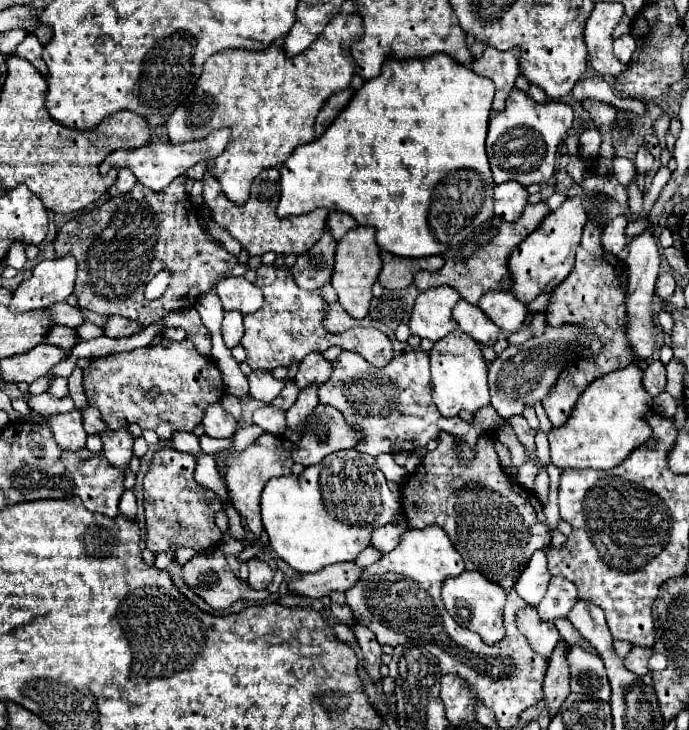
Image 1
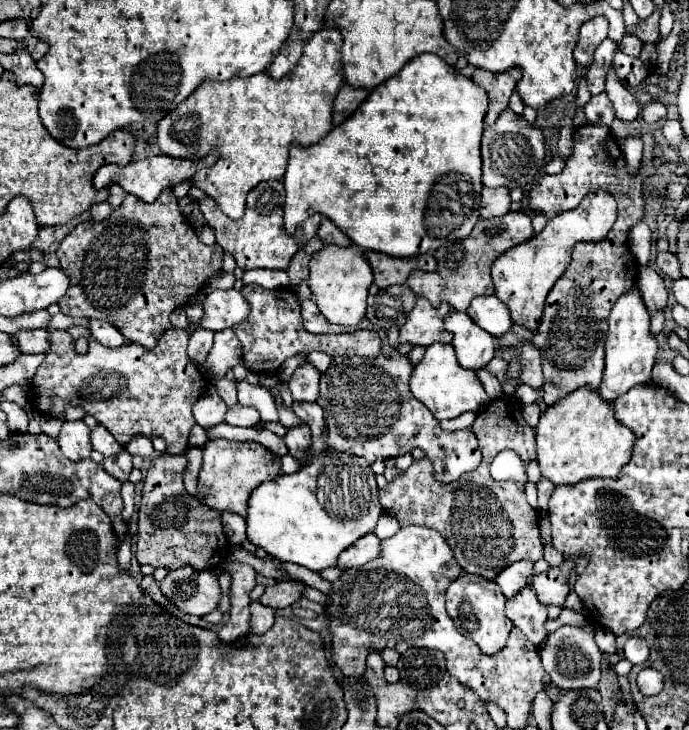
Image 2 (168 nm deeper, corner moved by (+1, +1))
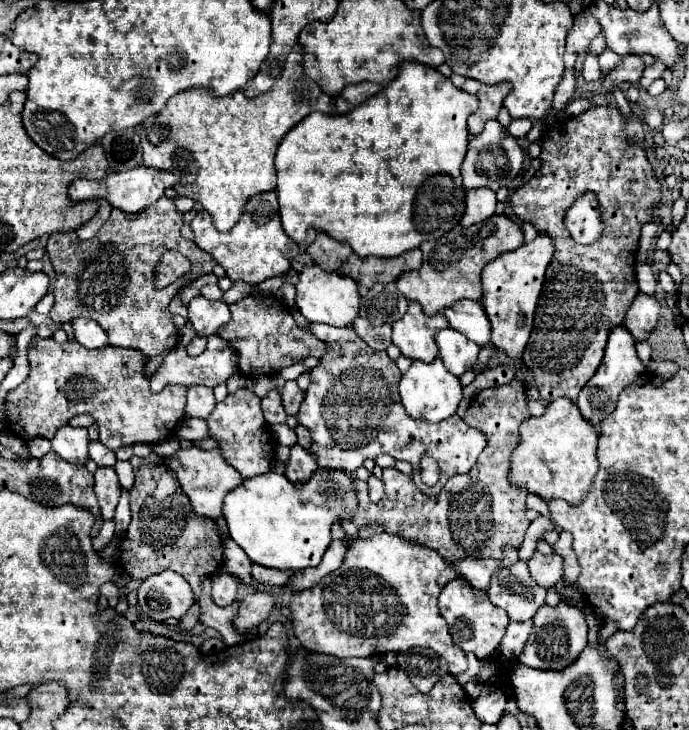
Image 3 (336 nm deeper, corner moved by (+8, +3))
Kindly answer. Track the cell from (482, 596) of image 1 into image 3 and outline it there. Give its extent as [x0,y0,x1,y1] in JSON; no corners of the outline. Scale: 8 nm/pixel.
[438,576,510,658]

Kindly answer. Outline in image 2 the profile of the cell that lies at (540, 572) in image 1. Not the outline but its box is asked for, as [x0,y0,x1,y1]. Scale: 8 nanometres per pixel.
[495,562,533,598]

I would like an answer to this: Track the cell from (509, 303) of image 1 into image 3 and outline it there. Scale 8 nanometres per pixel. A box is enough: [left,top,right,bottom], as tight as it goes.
[444,300,492,346]

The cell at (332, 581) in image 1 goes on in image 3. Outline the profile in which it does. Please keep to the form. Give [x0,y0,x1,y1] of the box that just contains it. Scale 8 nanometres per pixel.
[234,592,274,632]

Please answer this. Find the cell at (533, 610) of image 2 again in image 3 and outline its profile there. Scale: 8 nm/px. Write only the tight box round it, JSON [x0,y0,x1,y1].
[488,562,546,622]

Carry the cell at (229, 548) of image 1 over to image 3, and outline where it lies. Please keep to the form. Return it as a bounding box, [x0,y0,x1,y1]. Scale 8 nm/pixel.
[252,564,296,586]

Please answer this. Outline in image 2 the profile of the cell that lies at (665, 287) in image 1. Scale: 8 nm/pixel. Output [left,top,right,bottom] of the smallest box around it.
[639,266,669,314]

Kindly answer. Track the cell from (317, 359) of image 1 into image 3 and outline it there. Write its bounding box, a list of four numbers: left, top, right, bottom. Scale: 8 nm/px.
[280,380,304,416]

